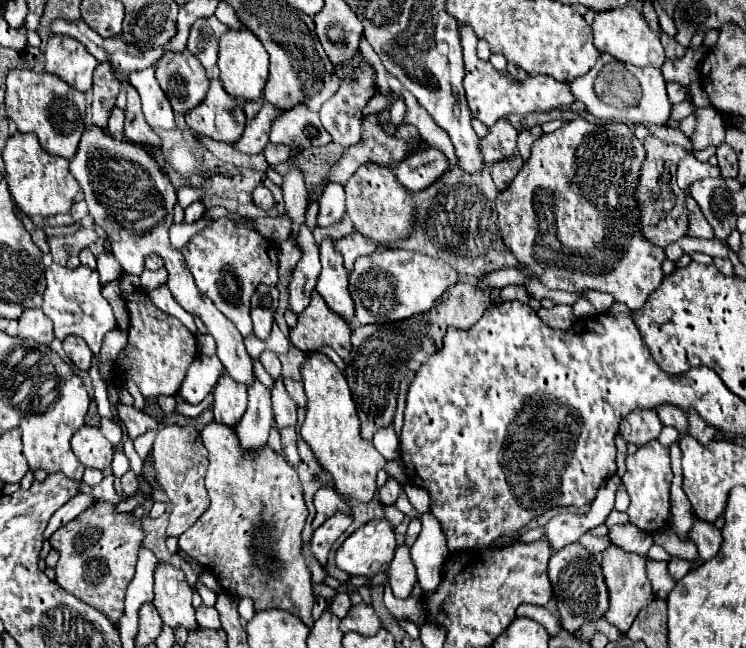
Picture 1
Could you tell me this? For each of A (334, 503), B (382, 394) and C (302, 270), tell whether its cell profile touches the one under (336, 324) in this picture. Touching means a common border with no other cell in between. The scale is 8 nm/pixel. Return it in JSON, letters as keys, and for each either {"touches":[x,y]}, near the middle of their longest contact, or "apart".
{"A":"apart","B":{"touches":[351,343]},"C":{"touches":[308,303]}}

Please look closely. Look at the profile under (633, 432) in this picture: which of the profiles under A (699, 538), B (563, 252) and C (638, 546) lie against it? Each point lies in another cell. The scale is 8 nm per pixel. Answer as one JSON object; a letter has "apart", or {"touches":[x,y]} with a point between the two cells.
{"A":"apart","B":"apart","C":"apart"}

